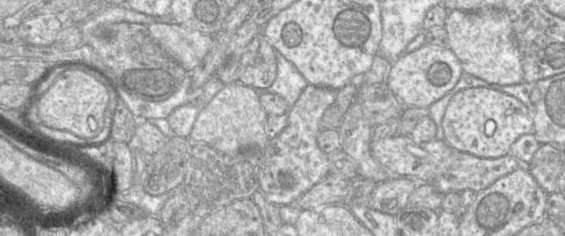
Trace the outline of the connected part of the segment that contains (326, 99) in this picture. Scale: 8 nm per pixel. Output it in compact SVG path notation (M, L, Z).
M308 84L296 103L289 108L286 127L276 137L269 139L263 150L262 168L259 172L259 190L269 202L279 207L294 204L301 195L310 190L330 173L327 154L319 148L317 135L320 132L322 116L334 104L336 94L337 91L335 90Z

